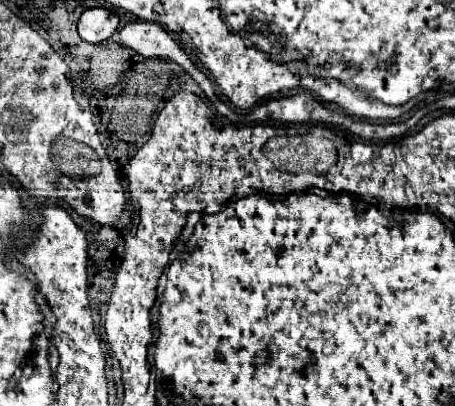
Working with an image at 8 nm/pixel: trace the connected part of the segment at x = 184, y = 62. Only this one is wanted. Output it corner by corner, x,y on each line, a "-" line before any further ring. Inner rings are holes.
134,21
120,29
120,39
126,47
134,49
142,57
164,57
178,63
186,73
194,77
194,81
204,89
204,93
218,103
212,81
190,61
190,57
178,47
178,43
158,25
150,21

